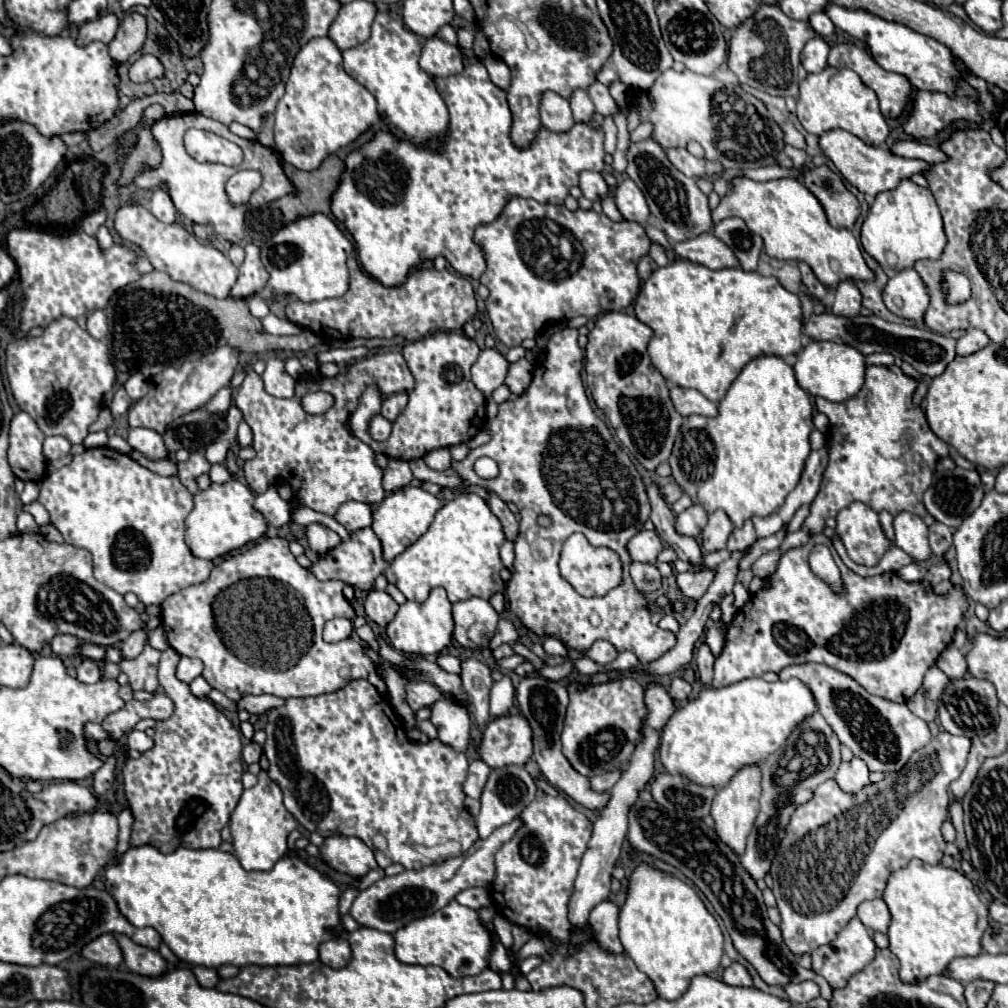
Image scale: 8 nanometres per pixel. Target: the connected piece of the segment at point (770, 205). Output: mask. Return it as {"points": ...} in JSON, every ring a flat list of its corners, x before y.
{"points":[[734,177,730,181,730,193,712,211,712,223,716,225,726,217,744,219,748,229,762,237,768,257,808,263,828,289,836,289,840,281,874,281,874,271,866,265,856,237,848,229,834,229,820,201,794,177,766,183]]}

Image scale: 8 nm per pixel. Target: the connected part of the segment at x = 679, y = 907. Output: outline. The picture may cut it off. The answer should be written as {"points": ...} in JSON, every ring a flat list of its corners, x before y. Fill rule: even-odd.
{"points":[[640,863,630,877,628,899,620,907,620,941,636,967,652,979,658,997,668,1001,678,999,696,975,714,973,724,953,720,925,696,891,646,863]]}

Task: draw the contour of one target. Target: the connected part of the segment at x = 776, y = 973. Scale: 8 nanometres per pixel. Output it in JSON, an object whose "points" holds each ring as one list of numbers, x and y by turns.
{"points":[[638,799,628,811,626,839,630,845,630,859,636,859,638,853,656,857,676,867,706,895,714,911,724,921,736,951,758,971,764,983,784,987,786,983,814,979,822,991,822,997,828,1001,832,999,832,987,828,981,814,971,804,969,782,941,780,929,766,915,760,889,740,865,738,855,728,845,724,845,714,829,708,827,702,819,688,819,688,815,680,815,678,811,664,811,664,807,660,807,656,801]]}

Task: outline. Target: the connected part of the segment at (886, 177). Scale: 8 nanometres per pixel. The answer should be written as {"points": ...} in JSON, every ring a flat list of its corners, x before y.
{"points":[[828,131,820,137,820,147,832,159,836,169,860,191,866,195,878,195,880,191,892,191,898,187,900,181,910,179,916,173,930,171,930,163,920,159,906,159,892,153,888,147,870,147,858,137,850,135,848,131]]}

